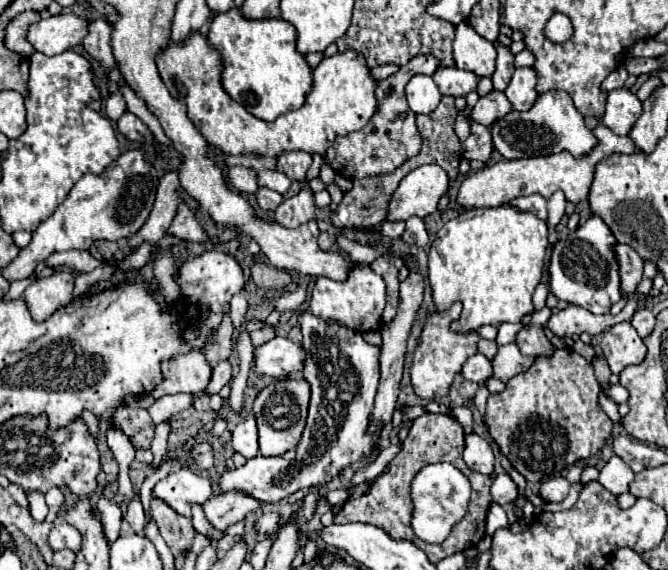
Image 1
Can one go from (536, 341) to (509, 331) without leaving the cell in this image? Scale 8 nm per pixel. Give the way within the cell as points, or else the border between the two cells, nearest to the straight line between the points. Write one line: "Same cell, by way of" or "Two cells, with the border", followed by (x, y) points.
Two cells, with the border (513, 343), (516, 334), (518, 333), (518, 330), (522, 328), (524, 324), (527, 324), (527, 321), (530, 321), (531, 315)

